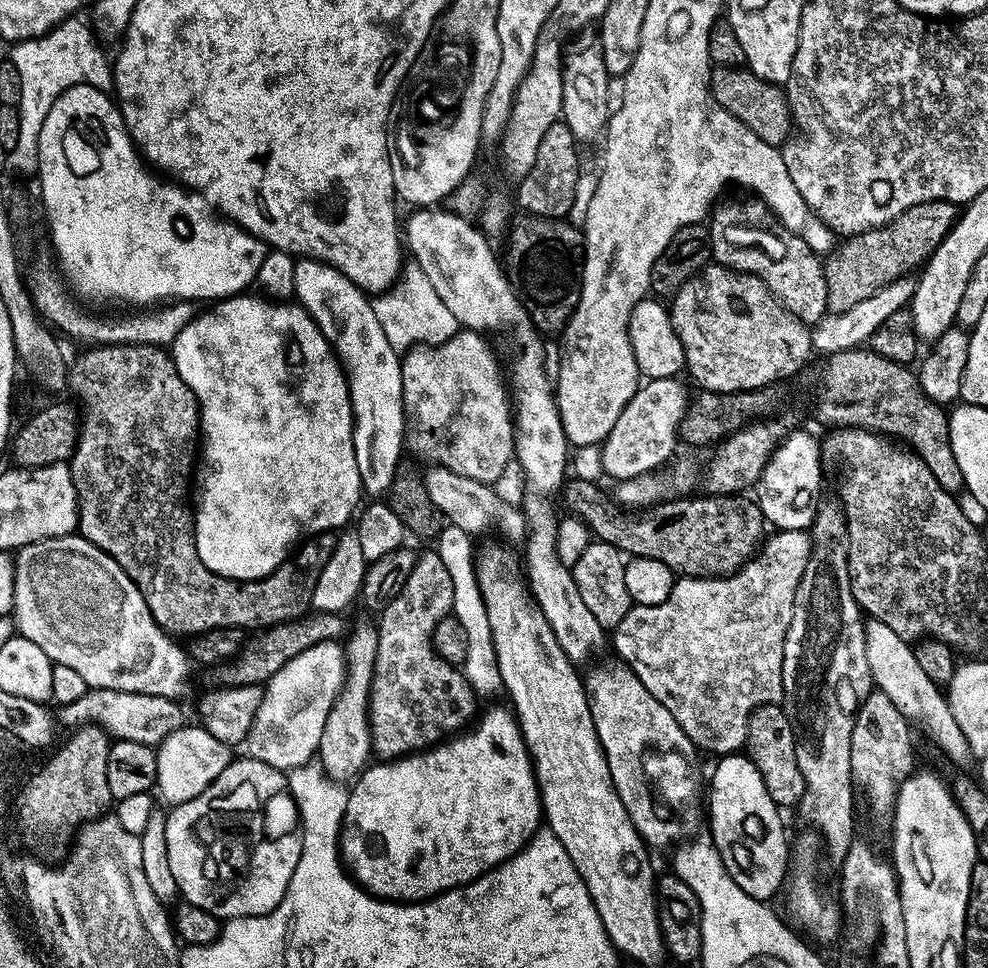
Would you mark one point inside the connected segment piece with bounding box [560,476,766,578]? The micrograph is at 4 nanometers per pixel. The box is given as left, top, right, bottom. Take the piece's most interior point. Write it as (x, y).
(704, 537)

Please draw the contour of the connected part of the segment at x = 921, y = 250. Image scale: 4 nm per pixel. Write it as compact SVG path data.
M931 200L902 210L890 223L841 239L823 261L828 312L839 313L870 298L900 276L909 275L928 260L943 242L958 217L957 205Z

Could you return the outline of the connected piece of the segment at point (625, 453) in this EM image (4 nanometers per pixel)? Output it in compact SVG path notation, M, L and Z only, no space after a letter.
M679 377L649 379L641 383L623 407L600 448L603 473L619 482L657 471L680 440L681 423L690 407L688 392Z

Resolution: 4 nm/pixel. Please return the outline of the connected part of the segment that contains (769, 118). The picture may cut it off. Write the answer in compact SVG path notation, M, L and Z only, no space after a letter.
M713 67L711 69L712 99L717 104L721 104L727 112L734 114L734 118L738 118L750 130L754 130L754 134L758 134L758 138L762 138L762 142L777 146L783 145L794 128L790 100L785 89L781 85L771 84L762 78L758 78L748 71L747 67L739 67Z

